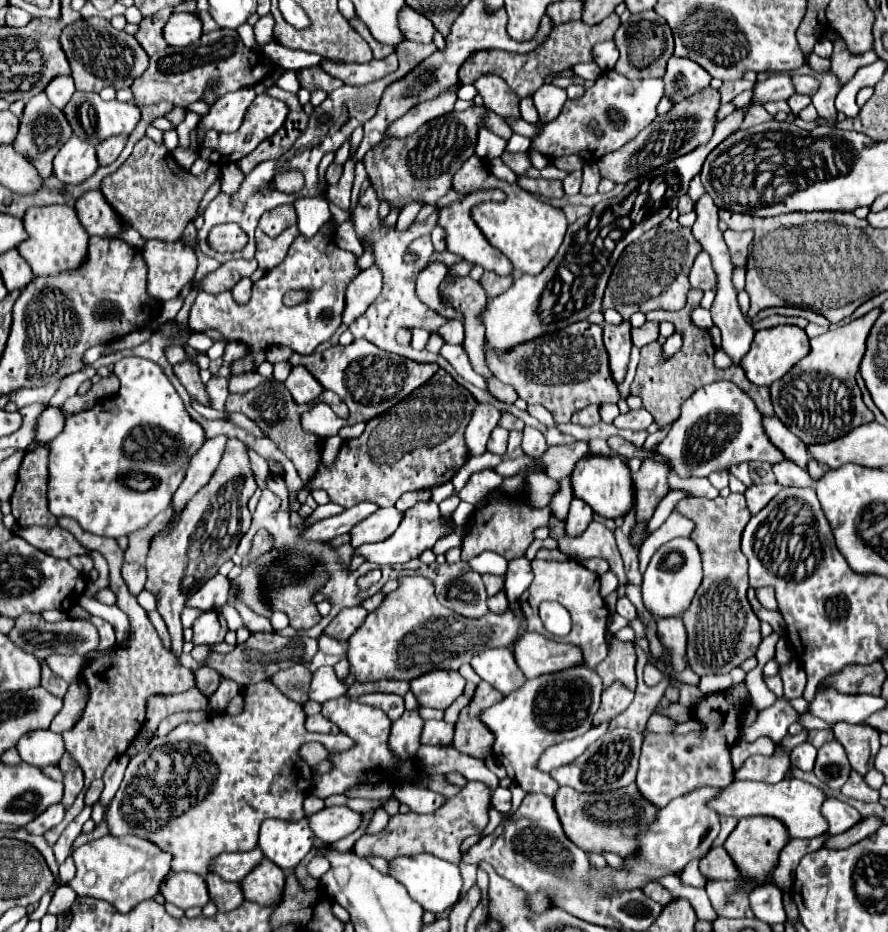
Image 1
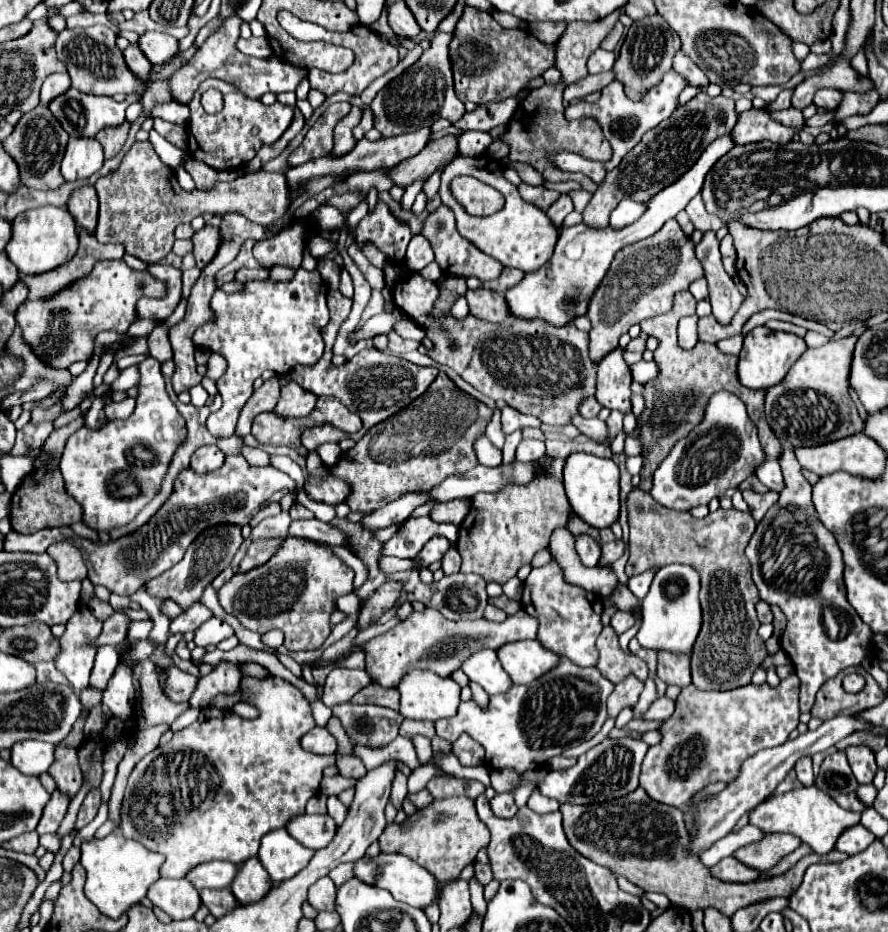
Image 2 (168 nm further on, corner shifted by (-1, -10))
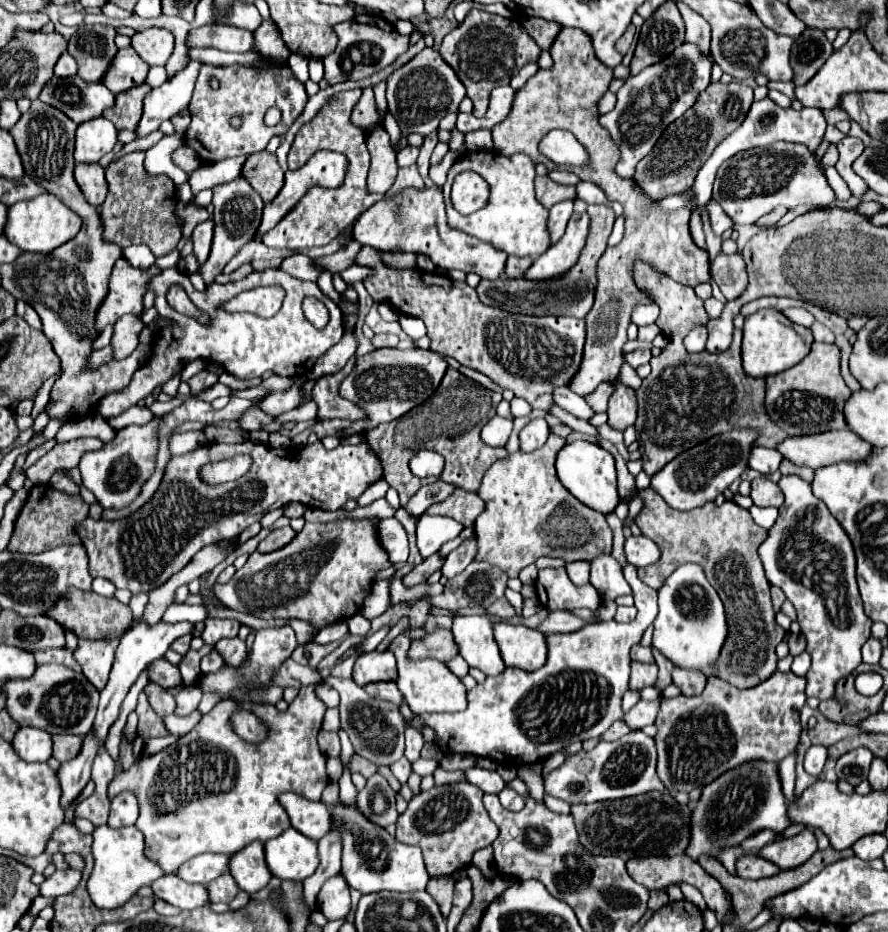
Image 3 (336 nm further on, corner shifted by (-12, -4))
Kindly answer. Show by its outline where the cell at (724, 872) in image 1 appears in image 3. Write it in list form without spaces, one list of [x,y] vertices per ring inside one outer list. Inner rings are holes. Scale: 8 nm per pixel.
[[[746,855],[746,857],[740,857],[738,863],[736,863],[736,869],[738,869],[738,875],[744,877],[744,879],[764,879],[764,877],[774,877],[780,867],[776,867],[774,863],[758,857],[758,855]]]

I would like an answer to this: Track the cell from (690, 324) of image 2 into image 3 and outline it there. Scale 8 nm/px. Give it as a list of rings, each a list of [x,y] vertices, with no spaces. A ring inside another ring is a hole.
[[[702,325],[702,327],[696,327],[696,329],[692,329],[692,331],[684,337],[684,345],[686,345],[688,351],[700,351],[700,349],[706,347],[706,337],[708,337],[706,327],[704,327],[704,325]]]

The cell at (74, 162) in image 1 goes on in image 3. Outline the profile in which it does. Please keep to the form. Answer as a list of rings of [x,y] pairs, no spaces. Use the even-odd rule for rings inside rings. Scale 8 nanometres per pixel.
[[[106,117],[84,121],[76,129],[76,163],[96,163],[116,145],[116,127]]]

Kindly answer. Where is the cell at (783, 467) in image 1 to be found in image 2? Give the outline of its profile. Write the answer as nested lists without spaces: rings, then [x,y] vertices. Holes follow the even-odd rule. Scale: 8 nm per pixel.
[[[767,459],[765,463],[761,463],[755,471],[755,475],[759,477],[759,481],[763,485],[767,485],[771,491],[781,491],[781,487],[785,487],[783,475],[781,475],[781,467],[775,459]]]

